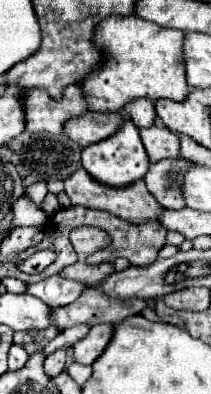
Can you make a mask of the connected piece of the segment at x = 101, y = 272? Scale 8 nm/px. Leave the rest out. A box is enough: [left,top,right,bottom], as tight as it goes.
[60,261,114,285]

